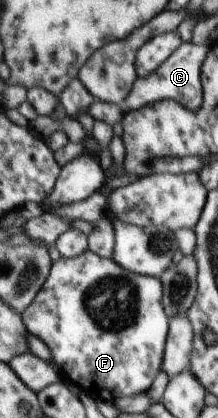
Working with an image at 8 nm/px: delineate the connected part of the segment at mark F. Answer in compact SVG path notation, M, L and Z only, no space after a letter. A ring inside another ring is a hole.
M88 250L74 258L60 257L51 264L42 288L22 312L28 333L41 338L50 348L61 381L72 382L94 400L113 402L118 398L146 393L162 370L164 342L170 320L162 308L160 279L136 274Z

